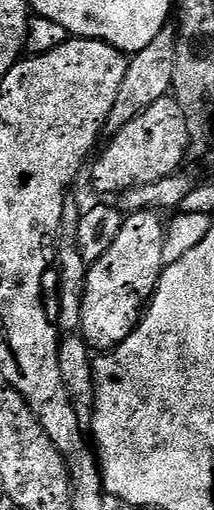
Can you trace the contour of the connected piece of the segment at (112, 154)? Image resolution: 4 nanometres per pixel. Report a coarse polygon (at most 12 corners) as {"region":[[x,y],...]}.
{"region":[[174,98],[128,120],[91,184],[118,194],[180,171],[187,117]]}

